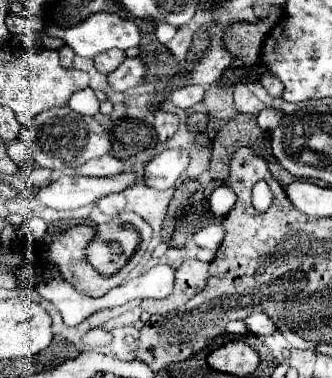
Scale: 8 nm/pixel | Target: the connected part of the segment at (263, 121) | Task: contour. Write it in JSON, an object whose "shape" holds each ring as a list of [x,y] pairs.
{"shape":[[[267,109],[267,111],[261,111],[261,113],[259,113],[257,125],[259,125],[263,131],[271,131],[273,127],[279,125],[281,119],[283,119],[283,113],[281,113],[281,111],[271,111],[271,109]]]}

